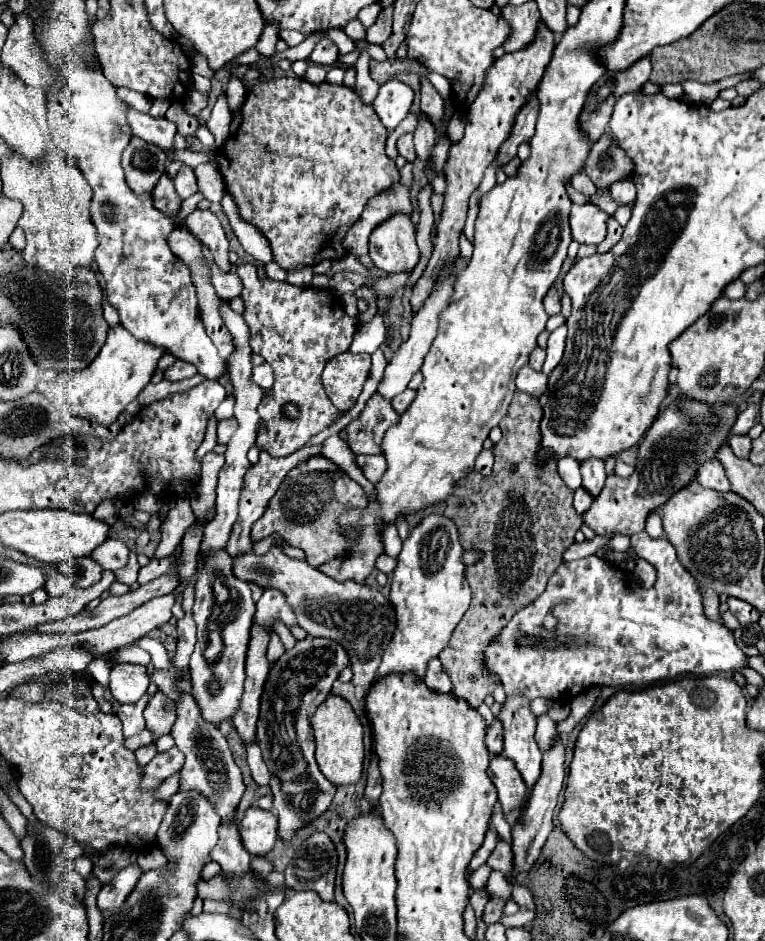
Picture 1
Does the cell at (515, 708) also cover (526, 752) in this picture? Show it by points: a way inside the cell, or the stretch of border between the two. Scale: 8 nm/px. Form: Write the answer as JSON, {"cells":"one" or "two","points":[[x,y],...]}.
{"cells":"one","points":[[507,710],[516,751]]}

